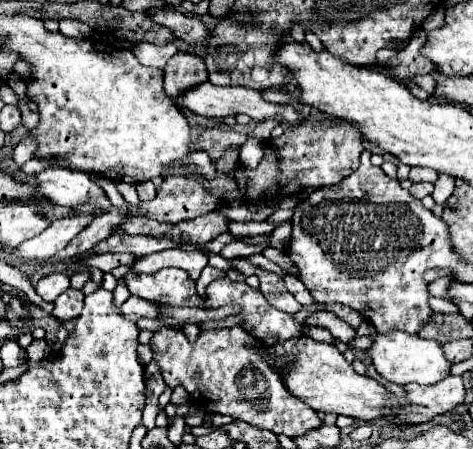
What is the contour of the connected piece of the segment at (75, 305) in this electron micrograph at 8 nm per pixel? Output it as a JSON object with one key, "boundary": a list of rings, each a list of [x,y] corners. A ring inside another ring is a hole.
{"boundary":[[[68,288],[64,294],[60,294],[54,300],[52,316],[60,320],[72,320],[82,312],[82,306],[84,306],[84,292],[76,288]]]}

